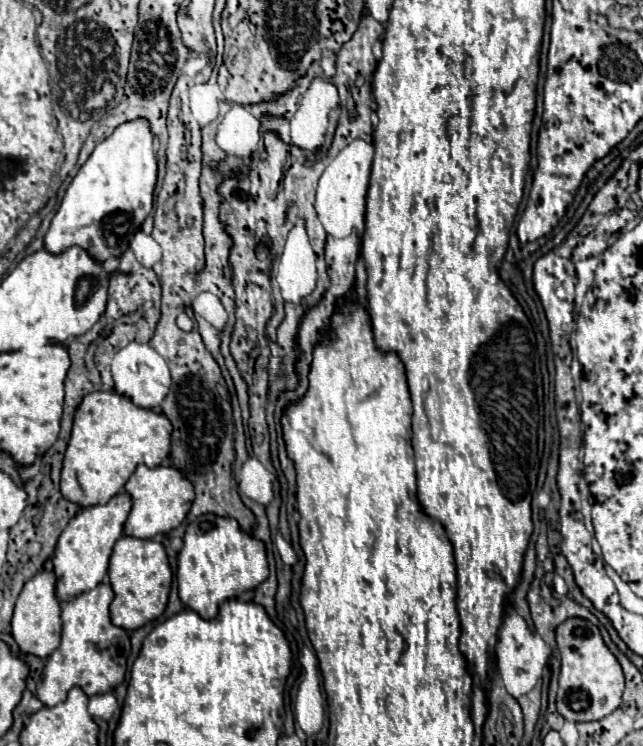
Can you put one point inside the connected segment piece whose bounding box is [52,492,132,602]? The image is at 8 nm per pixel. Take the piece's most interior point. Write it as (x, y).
(83, 551)

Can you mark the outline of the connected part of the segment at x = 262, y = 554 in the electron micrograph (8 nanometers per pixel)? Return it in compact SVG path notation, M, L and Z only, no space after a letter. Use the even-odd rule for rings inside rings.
M204 514L188 524L184 546L178 554L178 596L202 618L212 620L220 602L236 598L246 590L254 590L268 578L268 562L264 542L244 532L232 518Z

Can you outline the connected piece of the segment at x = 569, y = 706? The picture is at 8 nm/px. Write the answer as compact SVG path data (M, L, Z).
M568 618L556 628L556 642L562 658L560 688L556 700L558 712L570 722L592 722L602 720L604 716L620 708L624 692L624 674L614 654L606 648L600 630L588 620Z

